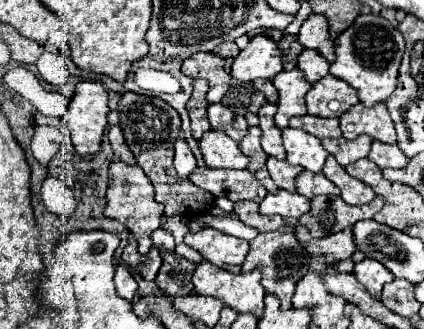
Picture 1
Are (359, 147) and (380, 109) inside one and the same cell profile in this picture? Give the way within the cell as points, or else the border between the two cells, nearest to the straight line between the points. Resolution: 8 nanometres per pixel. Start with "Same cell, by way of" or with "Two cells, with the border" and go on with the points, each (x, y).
Two cells, with the border (343, 137), (348, 140), (354, 140), (354, 138), (357, 138), (358, 136), (368, 135), (370, 136), (370, 138), (373, 138), (373, 140)

